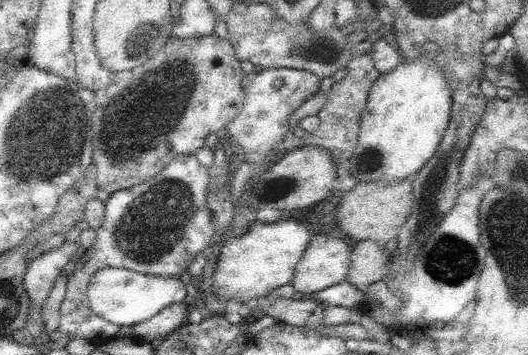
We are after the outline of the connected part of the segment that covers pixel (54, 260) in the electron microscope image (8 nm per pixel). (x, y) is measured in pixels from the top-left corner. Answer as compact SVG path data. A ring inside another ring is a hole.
M65 243L45 252L42 256L28 263L25 277L24 288L32 307L44 305L48 294L52 291L54 283L60 273L64 273L64 267L70 261L70 257L74 255L80 247L80 243Z

